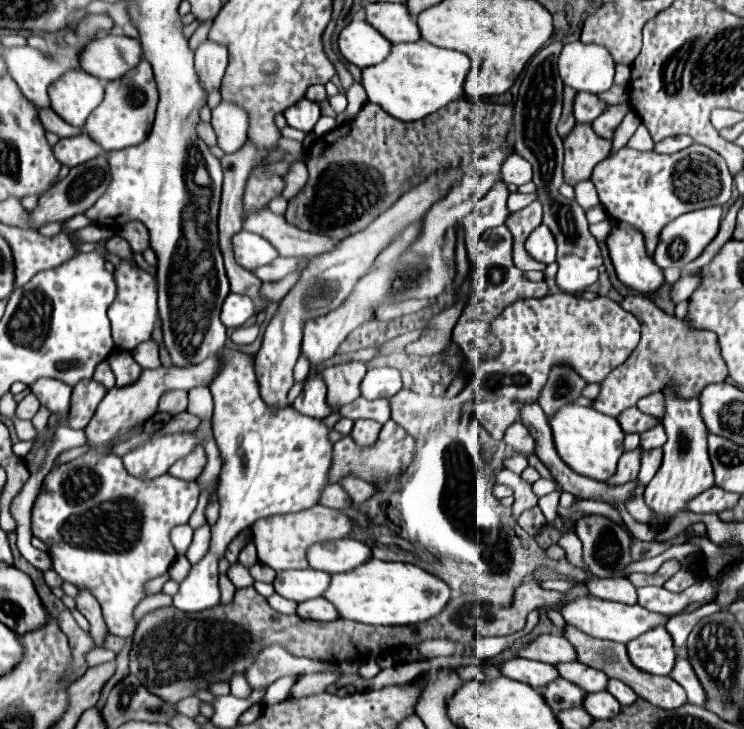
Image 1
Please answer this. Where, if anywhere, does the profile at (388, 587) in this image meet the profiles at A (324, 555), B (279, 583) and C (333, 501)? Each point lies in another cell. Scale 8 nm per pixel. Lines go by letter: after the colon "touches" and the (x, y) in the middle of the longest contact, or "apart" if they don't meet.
A: touches (351, 569)
B: touches (327, 587)
C: apart

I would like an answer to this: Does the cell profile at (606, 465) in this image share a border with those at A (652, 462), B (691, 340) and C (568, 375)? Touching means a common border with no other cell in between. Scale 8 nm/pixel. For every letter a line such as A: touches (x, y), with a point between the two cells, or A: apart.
A: apart
B: touches (603, 413)
C: touches (558, 408)

